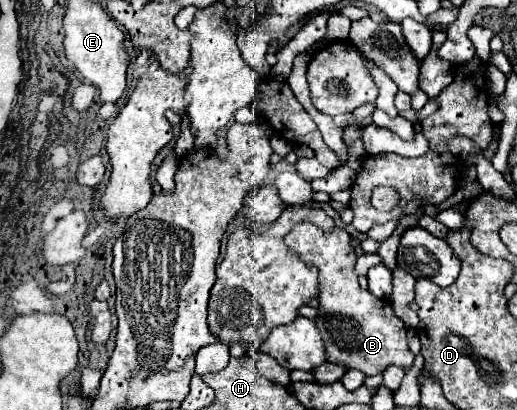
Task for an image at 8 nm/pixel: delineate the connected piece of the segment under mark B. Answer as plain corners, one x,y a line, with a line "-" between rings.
298,223
286,235
288,251
302,263
318,269
318,313
314,321
326,347
326,361
346,369
358,369
364,375
378,375
388,365
406,369
414,363
414,355
408,349
406,327
402,319
394,315
388,299
376,299
368,289
360,289
354,271
358,255
350,239
352,237
338,225
320,229
312,223

